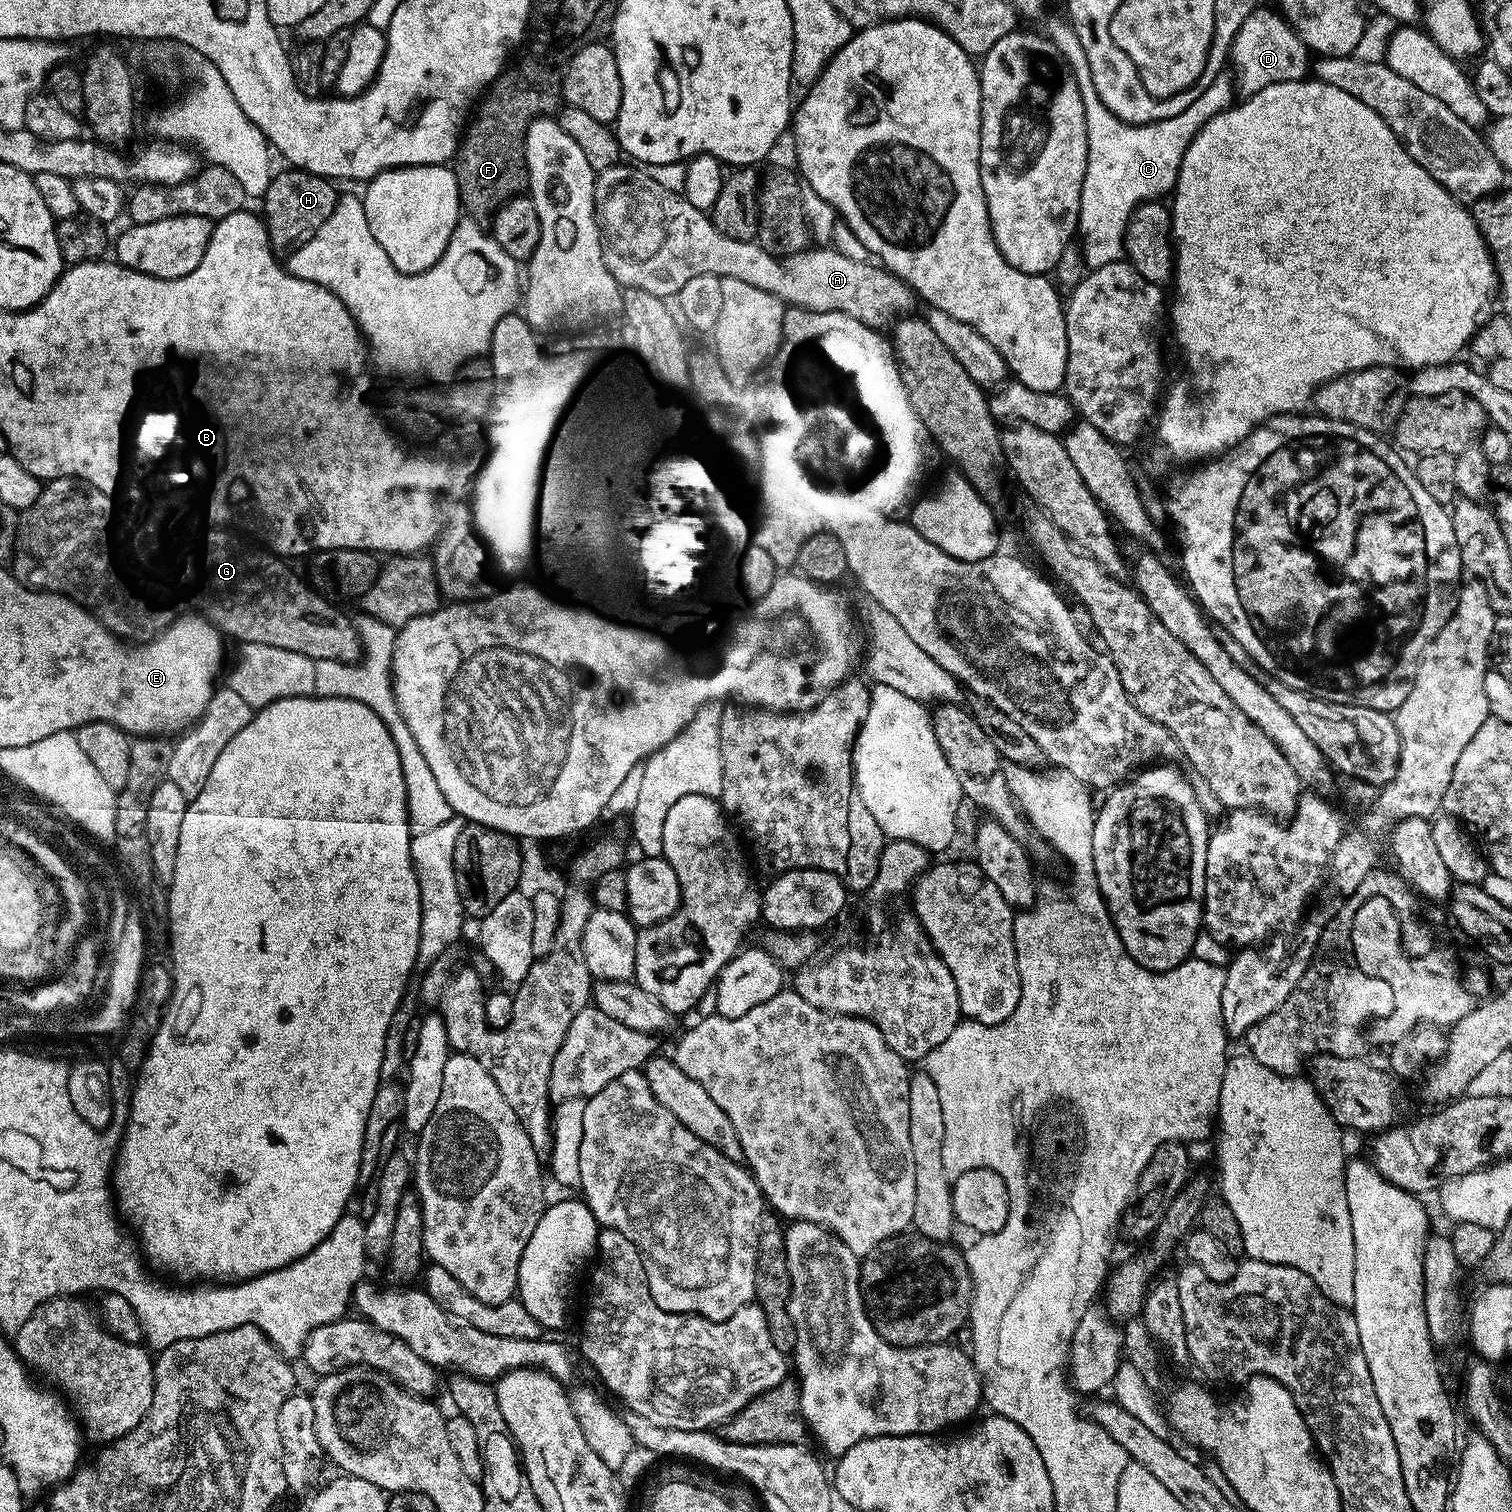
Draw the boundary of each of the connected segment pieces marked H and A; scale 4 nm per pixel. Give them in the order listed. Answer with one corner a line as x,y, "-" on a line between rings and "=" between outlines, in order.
291,166
285,169
285,172
277,171
273,175
262,198
262,219
268,228
268,237
273,249
280,254
298,248
310,238
314,238
314,234
322,230
322,222
326,222
326,218
334,214
338,199
337,185
328,177
315,176
313,172
304,172
301,168
=
621,162
596,174
594,202
596,219
600,221
600,235
604,242
604,261
614,274
614,278
624,288
650,290
650,294
665,298
675,297
698,274
710,274
730,280
750,282
760,290
777,296
785,305
806,308
809,312
841,312
858,318
866,326
884,330
904,312
914,301
907,284
892,275
887,268
877,266
868,260
855,260
842,254
834,246
809,246
793,256
772,256
759,242
730,238
716,229
711,215
694,206
679,191
666,189
647,176
644,170
635,172

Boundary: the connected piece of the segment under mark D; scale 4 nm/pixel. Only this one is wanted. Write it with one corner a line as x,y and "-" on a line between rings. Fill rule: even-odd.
1257,7
1250,18
1242,22
1232,43
1230,68
1233,68
1235,87
1239,91
1241,88
1245,97
1253,96
1271,84
1305,79
1310,72
1310,49
1279,11
1269,8

